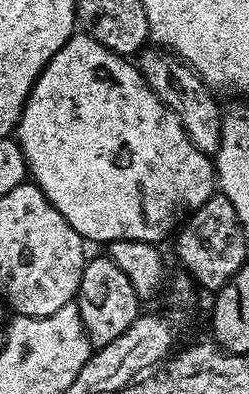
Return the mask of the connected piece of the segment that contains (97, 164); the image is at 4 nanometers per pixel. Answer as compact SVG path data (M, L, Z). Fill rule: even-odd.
M72 34L65 42L65 46L61 46L61 50L57 50L57 54L53 54L53 58L41 70L23 107L17 129L17 139L27 163L30 179L42 190L47 201L67 219L69 226L73 226L73 230L77 230L77 234L87 242L91 240L103 240L102 242L140 240L158 245L159 240L165 239L169 234L171 236L180 227L181 222L186 221L191 213L197 211L217 192L212 157L195 148L189 134L182 128L177 114L167 104L161 102L161 98L148 86L147 80L128 57L118 56L113 50L101 46L101 42L97 42L86 34Z

